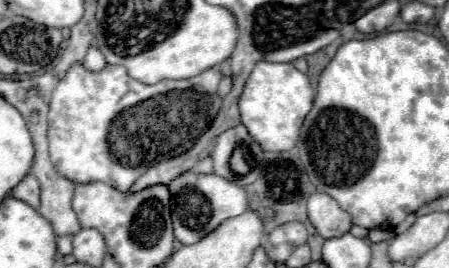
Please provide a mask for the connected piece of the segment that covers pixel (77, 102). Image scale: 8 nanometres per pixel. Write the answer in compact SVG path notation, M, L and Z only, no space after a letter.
M75 64L67 72L67 76L57 84L57 88L55 88L53 96L51 96L51 104L49 104L49 150L51 150L51 160L53 160L55 168L57 168L57 172L61 176L73 180L73 182L95 182L95 180L99 180L99 182L105 182L105 184L121 190L121 192L127 192L133 186L133 182L141 174L145 174L145 170L149 166L153 166L153 164L157 164L157 162L161 162L165 158L175 158L177 154L183 154L185 150L191 150L193 144L197 142L197 138L201 134L205 134L205 130L211 126L211 122L217 116L219 106L221 106L221 98L217 96L219 80L221 80L221 72L215 70L215 68L209 68L209 70L201 72L195 78L187 78L187 80L161 80L159 84L147 86L147 84L141 84L141 82L129 78L129 74L127 74L127 70L123 66L107 66L101 72L89 72L89 70L85 70L83 64Z

